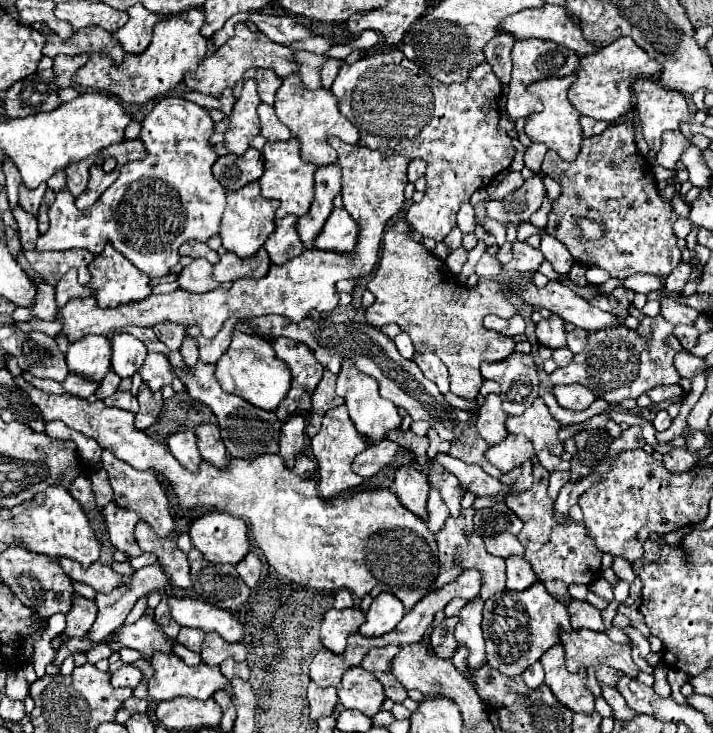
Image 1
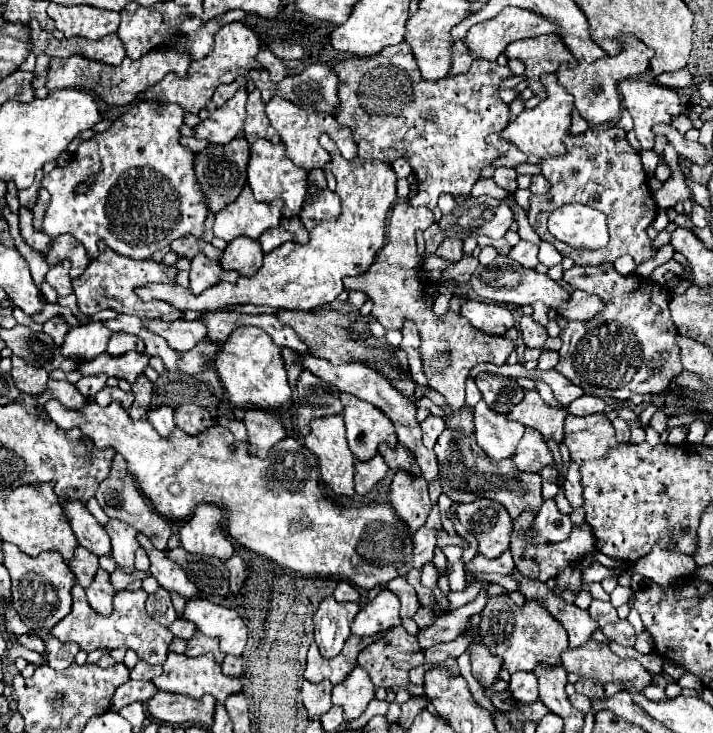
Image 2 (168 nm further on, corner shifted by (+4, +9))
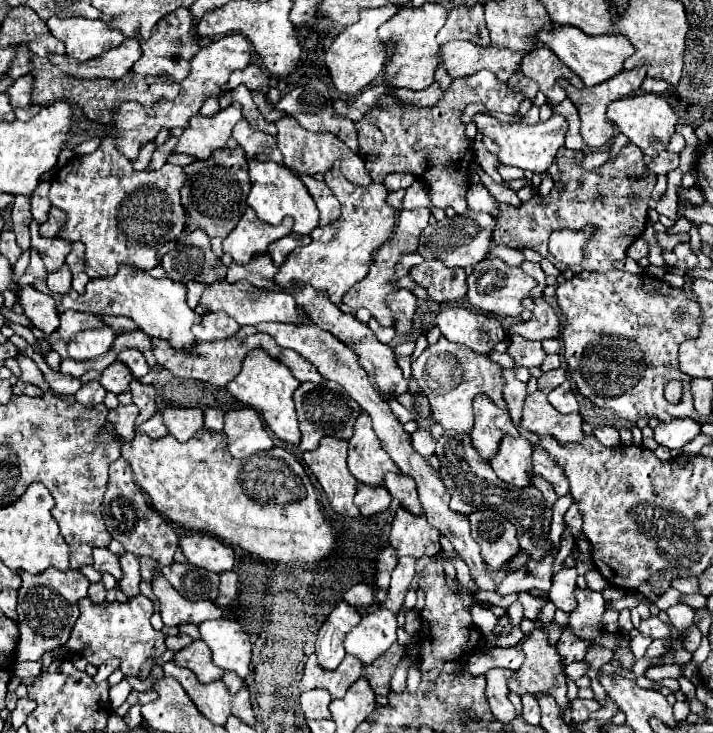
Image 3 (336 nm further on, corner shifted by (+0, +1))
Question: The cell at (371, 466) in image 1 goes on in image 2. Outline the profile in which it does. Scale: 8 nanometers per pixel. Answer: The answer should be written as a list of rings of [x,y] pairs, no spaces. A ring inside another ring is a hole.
[[[375,455],[371,461],[355,463],[355,493],[367,495],[387,473],[387,465],[381,455]]]

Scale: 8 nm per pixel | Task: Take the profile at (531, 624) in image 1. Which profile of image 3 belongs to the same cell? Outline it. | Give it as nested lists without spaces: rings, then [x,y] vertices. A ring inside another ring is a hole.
[[[535,627],[529,635],[525,635],[519,641],[519,647],[525,653],[525,663],[519,669],[519,679],[511,679],[509,681],[509,689],[523,695],[523,693],[549,693],[551,697],[555,697],[555,701],[561,705],[561,709],[565,711],[569,705],[567,699],[567,681],[565,681],[565,671],[563,671],[563,657],[557,653],[557,647],[549,643],[549,633],[543,627]]]

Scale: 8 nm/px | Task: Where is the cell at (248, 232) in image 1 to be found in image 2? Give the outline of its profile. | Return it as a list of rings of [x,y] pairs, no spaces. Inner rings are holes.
[[[245,185],[241,195],[233,205],[227,205],[223,211],[215,213],[215,237],[231,243],[233,239],[245,235],[251,239],[259,239],[263,231],[273,229],[281,221],[283,201],[273,203],[257,203],[251,187]]]

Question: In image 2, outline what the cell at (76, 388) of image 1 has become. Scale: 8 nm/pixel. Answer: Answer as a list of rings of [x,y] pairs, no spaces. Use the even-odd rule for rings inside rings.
[[[103,353],[95,361],[87,361],[79,365],[79,371],[83,375],[107,373],[109,377],[117,377],[117,379],[125,379],[127,383],[135,383],[137,375],[141,375],[147,365],[149,365],[149,357],[145,353],[125,353],[119,357],[111,357]]]

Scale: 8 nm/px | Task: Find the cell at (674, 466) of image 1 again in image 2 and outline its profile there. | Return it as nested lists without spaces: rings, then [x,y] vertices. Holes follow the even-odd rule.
[[[675,427],[675,429],[671,429],[667,443],[669,445],[685,445],[687,443],[687,427]]]

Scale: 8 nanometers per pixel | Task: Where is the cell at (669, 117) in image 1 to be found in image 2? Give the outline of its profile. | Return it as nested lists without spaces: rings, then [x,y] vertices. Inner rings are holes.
[[[625,79],[619,83],[619,93],[623,97],[625,109],[633,117],[635,133],[643,149],[653,147],[655,135],[651,127],[657,123],[671,123],[671,119],[681,111],[679,95],[675,93],[675,89],[657,83]]]

